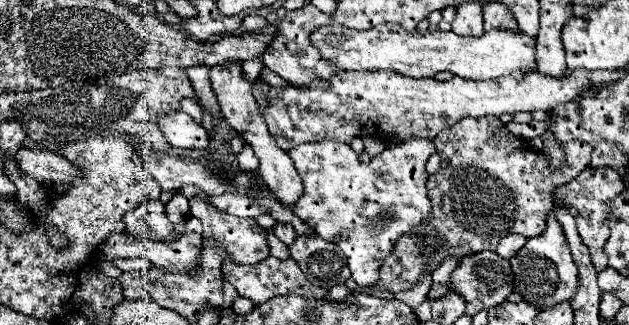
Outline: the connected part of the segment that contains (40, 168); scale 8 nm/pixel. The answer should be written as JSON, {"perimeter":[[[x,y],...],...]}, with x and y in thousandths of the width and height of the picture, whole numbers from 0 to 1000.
{"perimeter":[[[33,455],[27,468],[27,505],[33,529],[52,542],[59,560],[116,560],[122,542],[129,542],[129,523],[122,523],[110,492],[100,480],[78,468],[78,462],[46,462]]]}

